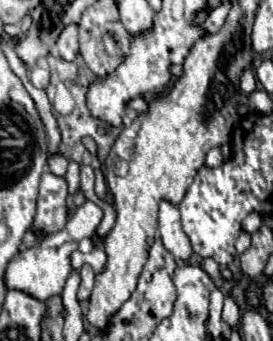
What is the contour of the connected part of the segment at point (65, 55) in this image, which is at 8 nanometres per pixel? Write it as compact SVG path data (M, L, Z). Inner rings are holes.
M67 25L63 33L57 39L57 53L65 61L73 61L79 53L79 41L77 41L77 25Z

